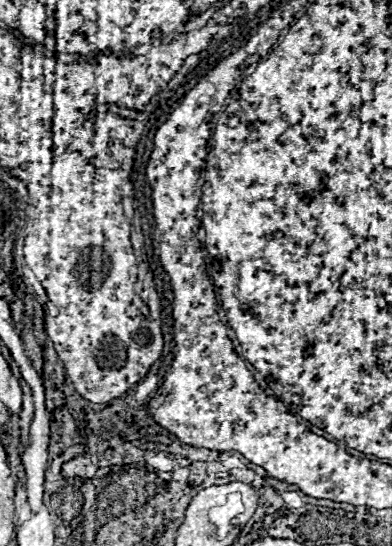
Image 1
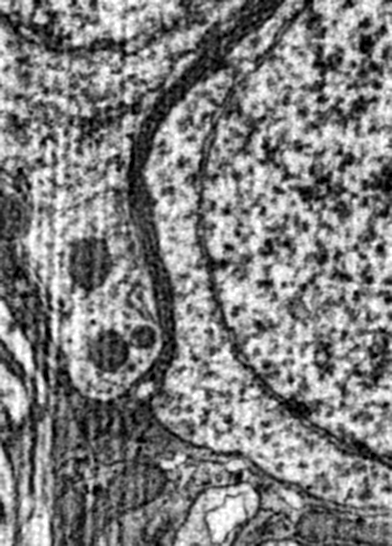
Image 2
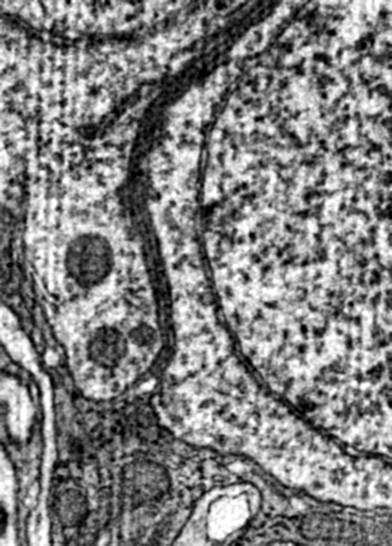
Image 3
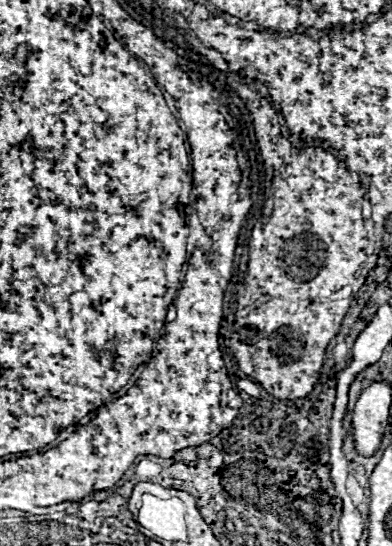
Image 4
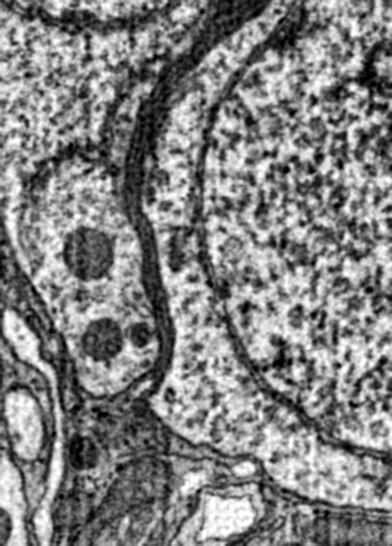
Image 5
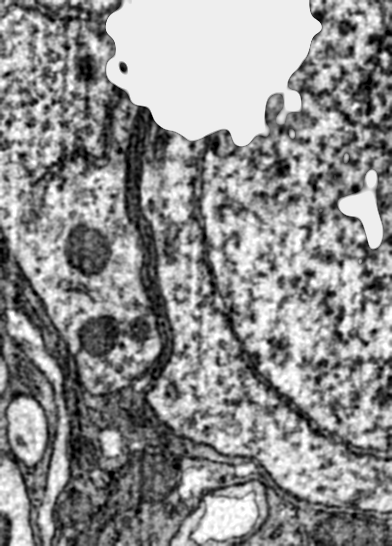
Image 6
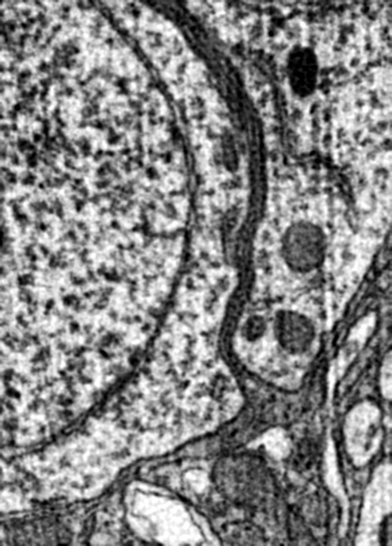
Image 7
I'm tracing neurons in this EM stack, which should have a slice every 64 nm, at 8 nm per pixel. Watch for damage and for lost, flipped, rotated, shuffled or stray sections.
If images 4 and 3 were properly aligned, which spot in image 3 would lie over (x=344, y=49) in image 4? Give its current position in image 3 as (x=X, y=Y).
(x=47, y=49)

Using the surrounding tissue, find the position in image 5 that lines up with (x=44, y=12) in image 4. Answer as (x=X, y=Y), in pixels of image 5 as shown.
(x=347, y=12)

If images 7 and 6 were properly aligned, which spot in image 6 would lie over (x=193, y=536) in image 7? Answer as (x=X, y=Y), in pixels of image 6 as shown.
(x=198, y=536)

